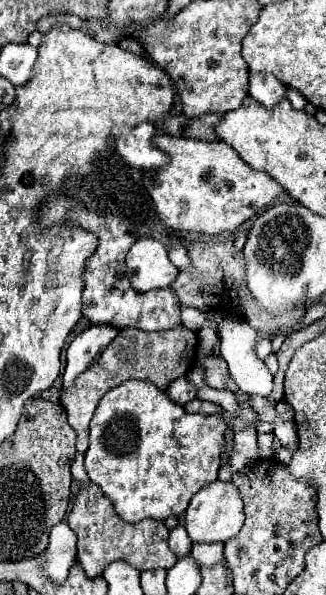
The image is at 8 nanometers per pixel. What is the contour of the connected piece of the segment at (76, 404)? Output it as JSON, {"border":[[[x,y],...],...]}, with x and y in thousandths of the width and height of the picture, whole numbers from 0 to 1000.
{"border":[[[543,548],[531,555],[482,555],[482,558],[445,558],[420,551],[371,555],[359,568],[310,592],[310,598],[236,635],[230,659],[193,669],[199,672],[193,686],[206,692],[212,716],[236,726],[236,760],[255,763],[273,753],[273,706],[291,692],[298,676],[328,655],[353,652],[365,642],[383,642],[396,635],[463,639],[469,645],[506,655],[518,642],[580,625],[580,618],[592,615],[598,588],[604,588],[604,558],[567,548]]]}

